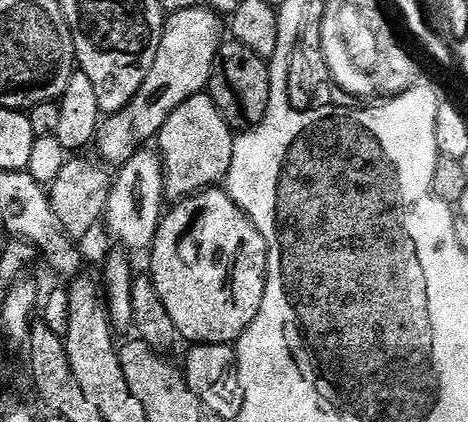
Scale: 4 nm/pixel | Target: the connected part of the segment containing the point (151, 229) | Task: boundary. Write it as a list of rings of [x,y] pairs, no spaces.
[[[145,148],[137,152],[134,156],[130,156],[130,160],[124,163],[115,171],[112,191],[110,192],[110,200],[106,211],[106,226],[108,222],[108,230],[116,238],[121,238],[127,249],[147,251],[151,247],[152,241],[156,239],[157,232],[160,231],[160,220],[166,213],[166,195],[164,192],[164,160],[163,157],[155,149]]]

